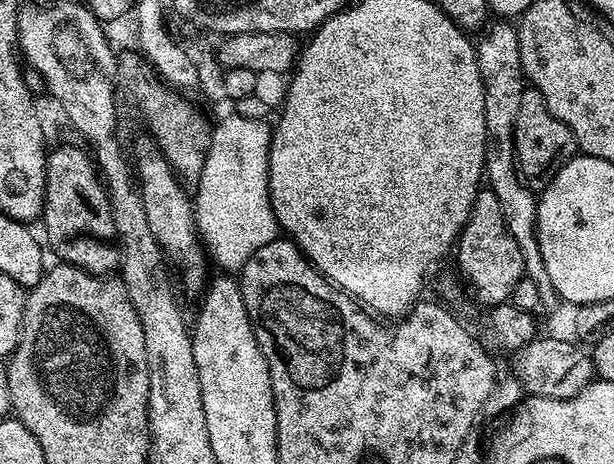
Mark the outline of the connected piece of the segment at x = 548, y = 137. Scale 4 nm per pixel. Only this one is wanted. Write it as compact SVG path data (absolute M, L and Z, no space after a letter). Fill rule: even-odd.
M528 87L521 94L521 106L515 119L515 158L523 183L532 192L542 193L544 188L549 186L549 182L561 170L561 166L566 164L572 156L576 155L577 145L575 136L545 106L541 94L533 87Z

